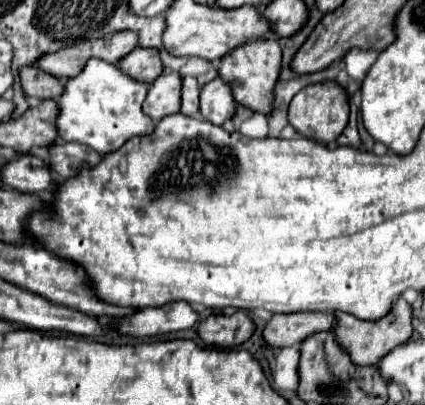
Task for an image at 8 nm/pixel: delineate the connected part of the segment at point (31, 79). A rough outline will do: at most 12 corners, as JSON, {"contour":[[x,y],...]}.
{"contour":[[35,65],[21,67],[25,95],[57,99],[63,83]]}

